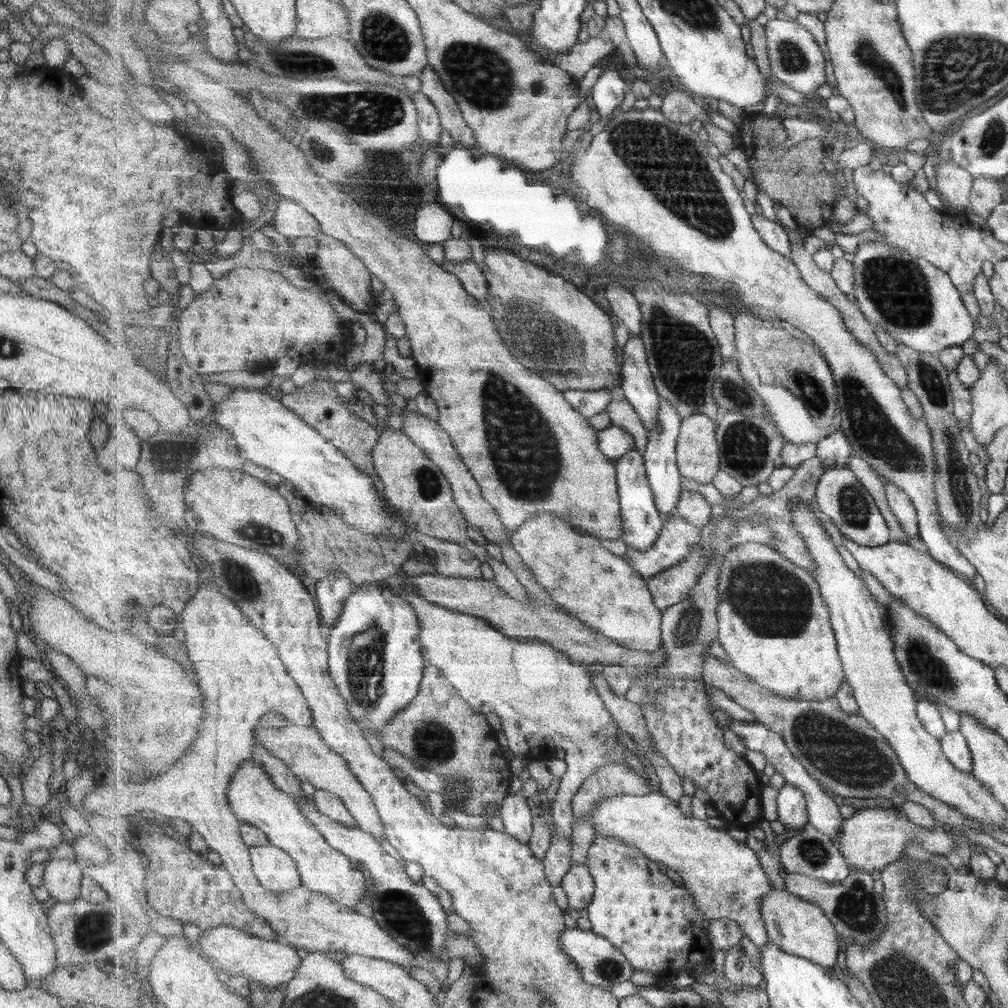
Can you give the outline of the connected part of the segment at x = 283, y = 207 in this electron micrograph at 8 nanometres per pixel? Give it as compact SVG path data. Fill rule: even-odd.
M282 197L274 214L274 228L287 238L310 236L317 238L321 223L302 204Z

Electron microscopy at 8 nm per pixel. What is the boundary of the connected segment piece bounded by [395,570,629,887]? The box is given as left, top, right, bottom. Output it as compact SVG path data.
M400 570L395 581L401 582L401 594L414 605L415 612L419 614L422 625L422 653L427 662L442 669L452 686L457 689L463 700L466 700L467 704L475 709L475 712L484 714L493 712L498 715L501 728L508 740L508 749L512 752L533 754L537 758L539 754L555 756L558 749L565 750L563 759L567 762L567 772L560 777L551 804L557 836L552 838L551 849L544 859L546 880L555 887L563 887L565 876L572 867L572 825L577 821L573 806L575 795L582 789L585 781L606 764L610 762L627 764L623 745L629 745L628 738L621 732L614 716L607 710L607 705L603 702L590 673L583 664L573 662L564 651L542 639L510 637L506 633L499 632L499 629L485 619L472 616L469 613L456 612L441 604L431 602L419 596L414 586L408 584L409 577Z

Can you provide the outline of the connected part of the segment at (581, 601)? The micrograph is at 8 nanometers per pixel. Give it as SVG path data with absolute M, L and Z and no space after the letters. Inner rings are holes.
M553 513L550 517L544 515L529 519L517 532L511 534L511 540L525 564L535 573L538 583L544 586L546 592L567 614L582 620L589 628L618 641L620 645L626 645L627 648L645 652L657 652L662 648L663 612L654 603L654 595L646 583L647 580L625 558L605 548L600 539L580 532Z

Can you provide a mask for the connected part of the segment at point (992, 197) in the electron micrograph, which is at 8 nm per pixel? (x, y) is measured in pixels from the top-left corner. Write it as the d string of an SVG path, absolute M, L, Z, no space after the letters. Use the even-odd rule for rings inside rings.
M979 175L973 177L967 209L981 218L987 218L990 210L1001 203L999 181Z

